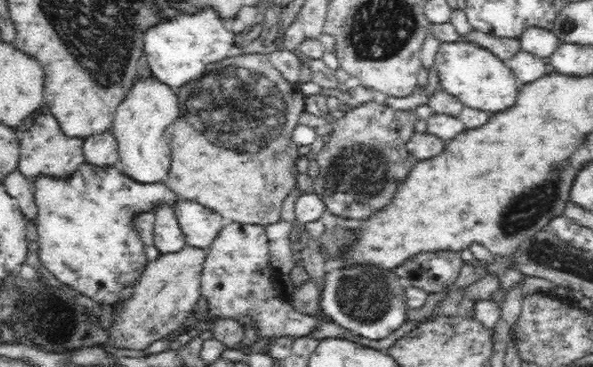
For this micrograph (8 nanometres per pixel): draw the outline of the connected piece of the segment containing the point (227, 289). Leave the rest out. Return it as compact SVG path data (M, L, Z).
M226 222L222 231L208 249L208 256L201 277L201 297L206 298L208 311L212 317L232 318L239 322L242 327L254 326L260 337L276 338L290 336L294 338L310 335L321 322L325 320L320 315L304 315L294 309L286 298L283 298L274 290L274 280L270 279L272 271L268 236L264 226L254 224L241 224Z

